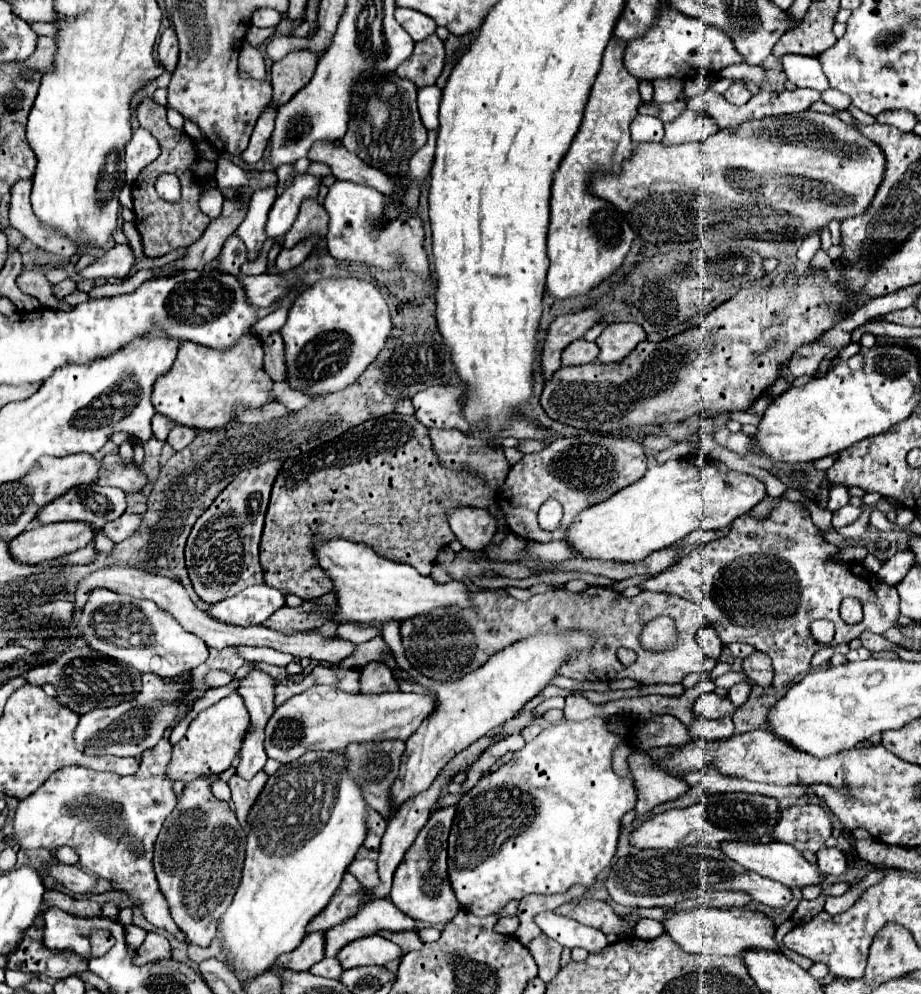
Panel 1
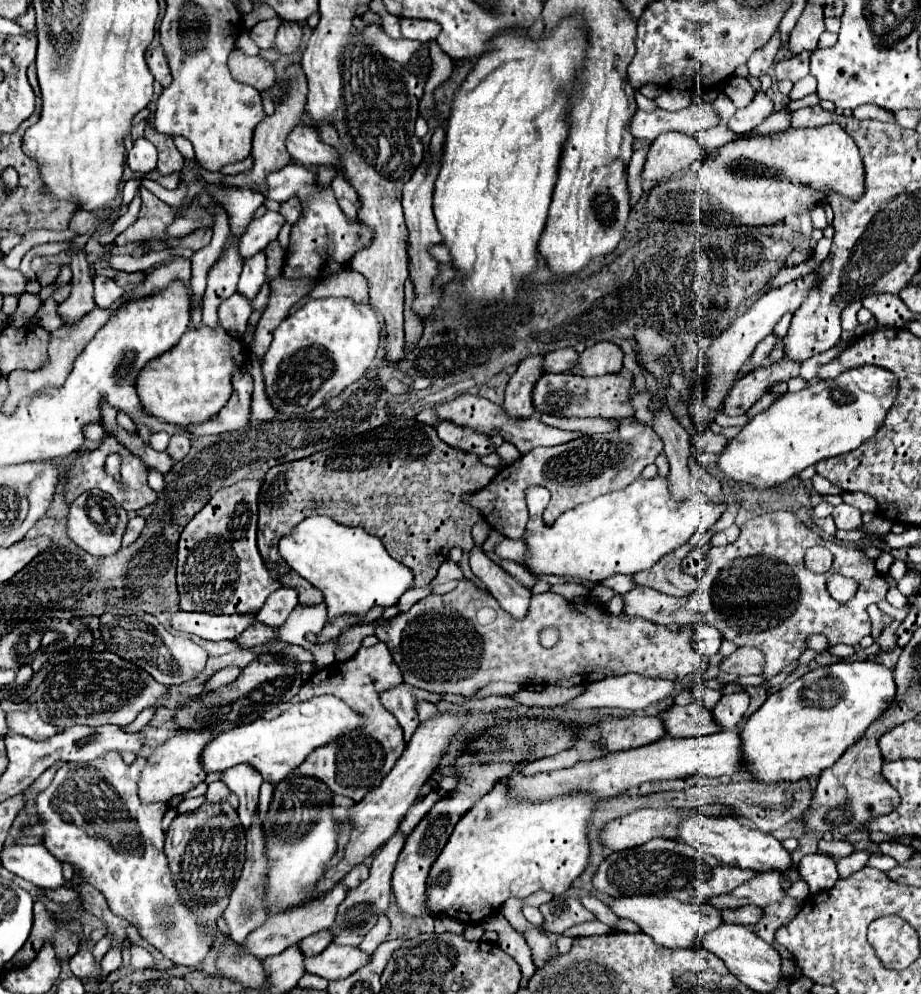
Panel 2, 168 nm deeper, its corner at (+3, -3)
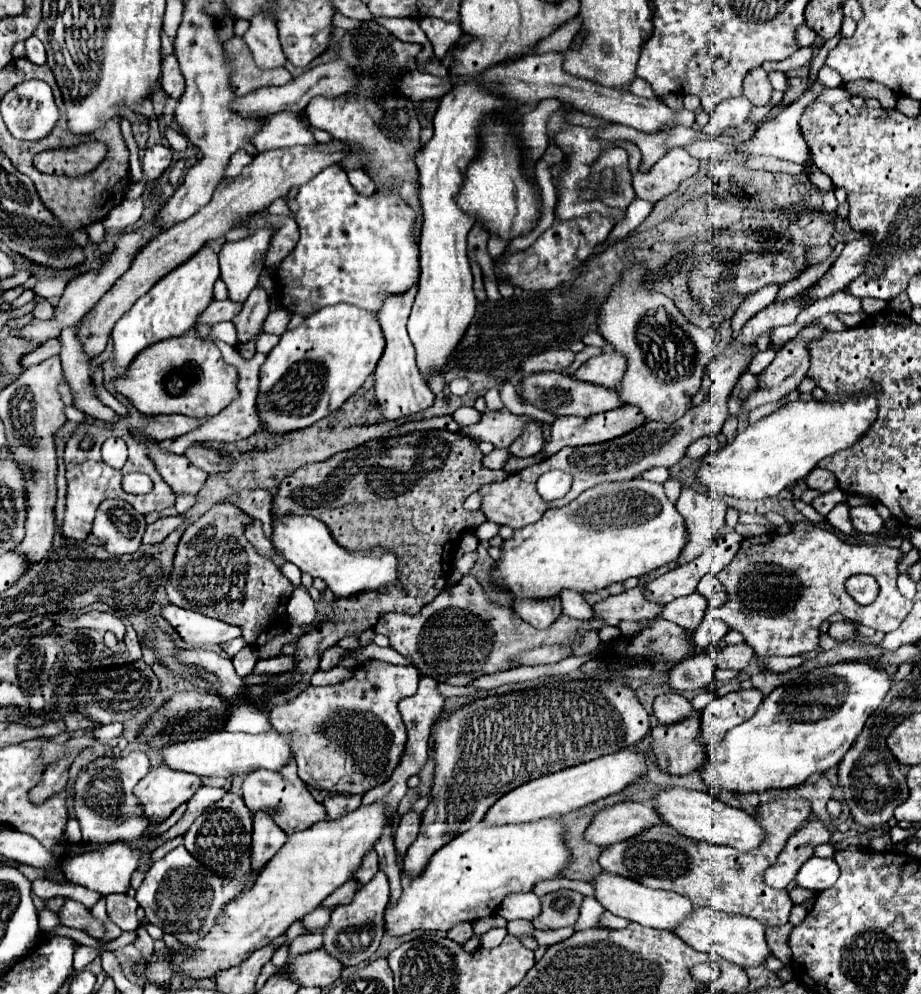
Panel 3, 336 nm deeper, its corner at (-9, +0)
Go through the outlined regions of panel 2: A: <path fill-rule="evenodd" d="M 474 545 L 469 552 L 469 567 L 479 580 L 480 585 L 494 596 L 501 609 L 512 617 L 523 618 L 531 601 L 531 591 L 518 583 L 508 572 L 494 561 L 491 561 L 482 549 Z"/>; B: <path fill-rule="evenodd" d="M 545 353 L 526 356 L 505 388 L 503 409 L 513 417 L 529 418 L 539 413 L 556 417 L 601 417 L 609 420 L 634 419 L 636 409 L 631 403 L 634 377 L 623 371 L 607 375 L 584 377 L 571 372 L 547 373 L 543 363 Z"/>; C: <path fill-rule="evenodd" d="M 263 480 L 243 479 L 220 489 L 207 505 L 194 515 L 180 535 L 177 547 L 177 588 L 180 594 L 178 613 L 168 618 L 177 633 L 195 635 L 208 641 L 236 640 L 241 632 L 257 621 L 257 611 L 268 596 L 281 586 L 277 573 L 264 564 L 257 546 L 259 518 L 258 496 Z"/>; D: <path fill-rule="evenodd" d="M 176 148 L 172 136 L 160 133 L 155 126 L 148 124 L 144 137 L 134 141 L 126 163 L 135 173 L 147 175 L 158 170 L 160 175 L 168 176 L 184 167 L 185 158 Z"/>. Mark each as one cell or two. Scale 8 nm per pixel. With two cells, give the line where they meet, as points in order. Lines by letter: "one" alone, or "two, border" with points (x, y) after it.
A: one
B: two, border (545, 372), (535, 383), (532, 390), (531, 398), (536, 411)
C: two, border (180, 610), (217, 613), (256, 612)
D: two, border (144, 138), (147, 138), (156, 147), (156, 169)

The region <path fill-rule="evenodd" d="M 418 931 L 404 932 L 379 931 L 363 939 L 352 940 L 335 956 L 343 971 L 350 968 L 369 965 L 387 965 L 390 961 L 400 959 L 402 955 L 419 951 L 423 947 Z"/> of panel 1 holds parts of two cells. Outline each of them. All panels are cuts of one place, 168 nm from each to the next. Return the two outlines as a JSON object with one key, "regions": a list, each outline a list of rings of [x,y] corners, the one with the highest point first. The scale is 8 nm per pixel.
{"regions":[[[[404,930],[404,932],[388,932],[379,931],[376,932],[377,935],[391,940],[394,944],[397,944],[399,948],[402,949],[402,955],[412,952],[412,950],[419,951],[423,947],[424,942],[421,942],[419,936],[417,936],[418,931]]],[[[375,934],[364,936],[363,939],[352,940],[342,951],[335,956],[343,971],[350,968],[369,965],[387,965],[390,961],[400,959],[402,949],[391,942]]]]}

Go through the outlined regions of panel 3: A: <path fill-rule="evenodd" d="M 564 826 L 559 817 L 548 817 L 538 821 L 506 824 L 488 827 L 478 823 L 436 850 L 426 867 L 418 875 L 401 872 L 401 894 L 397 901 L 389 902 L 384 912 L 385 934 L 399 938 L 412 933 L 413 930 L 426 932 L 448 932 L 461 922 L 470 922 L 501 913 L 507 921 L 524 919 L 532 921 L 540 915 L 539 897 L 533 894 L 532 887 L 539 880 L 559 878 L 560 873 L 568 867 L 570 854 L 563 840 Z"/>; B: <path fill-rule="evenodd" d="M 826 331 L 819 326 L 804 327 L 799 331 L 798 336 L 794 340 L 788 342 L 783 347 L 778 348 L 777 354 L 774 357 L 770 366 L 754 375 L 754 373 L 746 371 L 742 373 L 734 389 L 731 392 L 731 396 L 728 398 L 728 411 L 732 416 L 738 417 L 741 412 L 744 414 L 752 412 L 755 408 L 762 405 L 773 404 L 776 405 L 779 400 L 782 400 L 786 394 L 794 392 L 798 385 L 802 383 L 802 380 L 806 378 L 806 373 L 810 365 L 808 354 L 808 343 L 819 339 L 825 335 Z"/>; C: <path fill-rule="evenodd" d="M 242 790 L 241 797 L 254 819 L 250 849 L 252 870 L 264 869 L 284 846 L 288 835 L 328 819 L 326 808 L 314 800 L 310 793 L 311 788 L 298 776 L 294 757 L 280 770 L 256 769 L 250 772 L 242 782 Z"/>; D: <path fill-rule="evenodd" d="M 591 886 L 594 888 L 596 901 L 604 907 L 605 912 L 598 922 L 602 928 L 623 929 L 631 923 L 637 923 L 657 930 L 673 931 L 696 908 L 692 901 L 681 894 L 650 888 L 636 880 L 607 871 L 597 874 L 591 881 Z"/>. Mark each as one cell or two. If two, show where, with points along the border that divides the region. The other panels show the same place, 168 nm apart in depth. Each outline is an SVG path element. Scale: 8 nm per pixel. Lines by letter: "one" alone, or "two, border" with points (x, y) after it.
A: two, border (530, 891), (509, 893), (499, 903), (496, 911)
B: two, border (757, 375), (755, 387), (740, 404), (741, 411)
C: two, border (253, 815), (258, 811), (265, 812), (287, 835)
D: two, border (605, 911), (612, 911), (631, 922)

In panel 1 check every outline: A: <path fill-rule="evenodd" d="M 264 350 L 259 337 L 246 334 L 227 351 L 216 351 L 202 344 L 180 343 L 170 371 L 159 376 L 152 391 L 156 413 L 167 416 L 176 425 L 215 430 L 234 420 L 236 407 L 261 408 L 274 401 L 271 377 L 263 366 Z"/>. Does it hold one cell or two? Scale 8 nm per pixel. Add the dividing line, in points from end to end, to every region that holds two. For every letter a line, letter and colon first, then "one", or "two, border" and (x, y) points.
A: one

